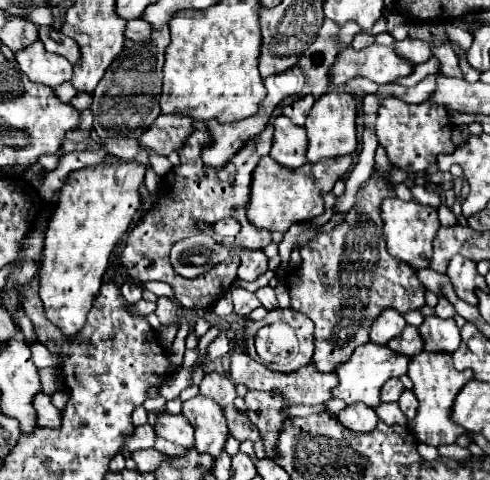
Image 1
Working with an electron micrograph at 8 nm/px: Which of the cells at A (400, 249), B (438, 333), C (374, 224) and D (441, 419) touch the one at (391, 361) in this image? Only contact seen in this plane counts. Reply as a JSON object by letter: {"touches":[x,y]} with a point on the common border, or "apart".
{"A":"apart","B":"apart","C":{"touches":[351,355]},"D":{"touches":[407,365]}}

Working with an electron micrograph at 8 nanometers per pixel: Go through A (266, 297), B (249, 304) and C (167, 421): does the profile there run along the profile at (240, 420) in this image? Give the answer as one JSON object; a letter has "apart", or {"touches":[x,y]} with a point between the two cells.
{"A":"apart","B":"apart","C":"apart"}

